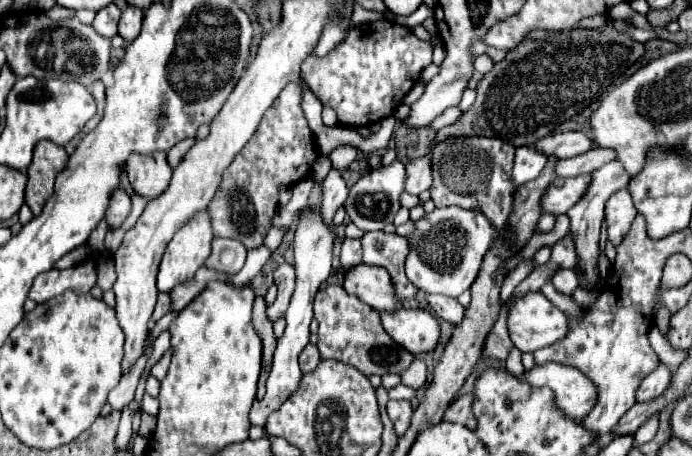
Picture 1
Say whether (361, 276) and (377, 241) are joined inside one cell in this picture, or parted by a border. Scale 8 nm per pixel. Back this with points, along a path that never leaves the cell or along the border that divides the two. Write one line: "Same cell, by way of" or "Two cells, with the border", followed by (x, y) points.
Two cells, with the border (362, 262), (368, 266), (379, 266), (388, 271), (388, 274), (392, 277), (392, 282), (395, 284), (396, 296), (400, 299), (401, 303)

